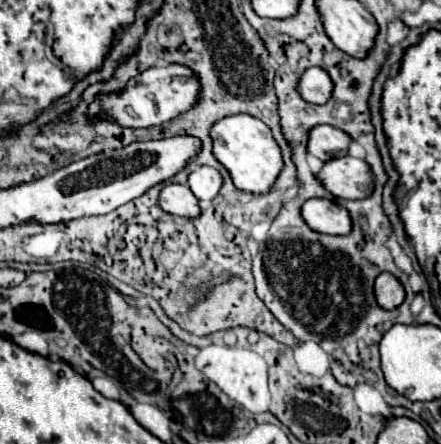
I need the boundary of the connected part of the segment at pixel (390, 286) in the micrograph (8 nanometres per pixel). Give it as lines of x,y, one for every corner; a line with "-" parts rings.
383,272
375,280
375,298
381,308
395,310
405,300
405,288
393,274

